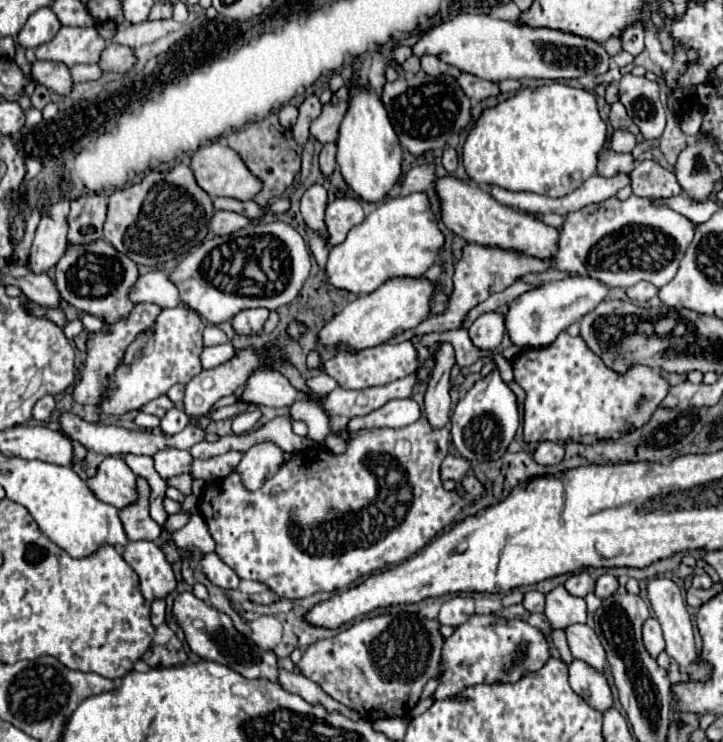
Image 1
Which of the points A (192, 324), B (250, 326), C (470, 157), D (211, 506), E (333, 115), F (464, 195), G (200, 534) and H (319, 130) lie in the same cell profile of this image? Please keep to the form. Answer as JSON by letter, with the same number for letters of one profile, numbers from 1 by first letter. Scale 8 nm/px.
{"A":1,"B":2,"C":3,"D":4,"E":5,"F":6,"G":7,"H":5}

